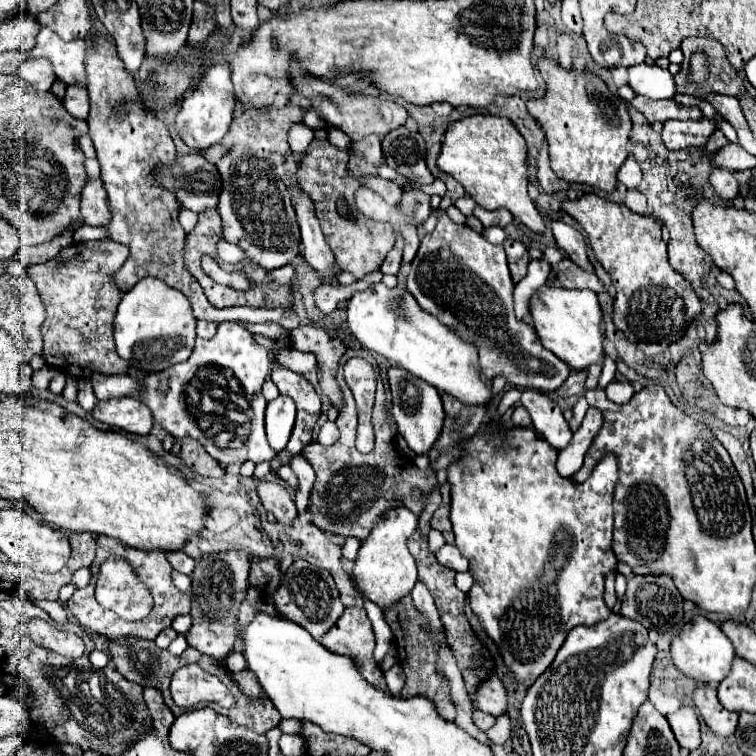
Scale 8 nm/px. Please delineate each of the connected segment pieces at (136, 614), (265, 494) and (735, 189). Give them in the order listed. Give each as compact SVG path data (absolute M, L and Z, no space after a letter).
M107 558L101 566L95 596L99 604L123 620L143 620L151 612L151 594L121 558Z
M257 480L257 494L259 494L265 510L271 512L277 522L293 524L297 510L295 510L295 502L285 486L281 486L277 482Z
M721 168L713 170L713 174L709 176L709 182L715 188L715 192L721 196L721 200L725 200L725 202L733 200L739 194L739 184L737 184L733 172L729 172L729 170L721 170Z

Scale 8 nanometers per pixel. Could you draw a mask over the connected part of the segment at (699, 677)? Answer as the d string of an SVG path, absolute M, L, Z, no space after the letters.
M697 614L693 616L679 634L671 640L671 658L673 664L689 678L693 678L699 684L711 684L717 686L731 670L731 660L735 658L735 650L731 646L731 640L719 630L719 624L711 622L709 618Z

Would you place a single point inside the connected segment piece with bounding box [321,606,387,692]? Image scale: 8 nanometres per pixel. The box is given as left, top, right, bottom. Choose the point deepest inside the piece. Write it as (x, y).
(353, 636)

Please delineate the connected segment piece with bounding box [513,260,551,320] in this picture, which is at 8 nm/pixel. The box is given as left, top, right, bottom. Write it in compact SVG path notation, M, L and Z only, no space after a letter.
M531 260L529 262L529 272L527 276L515 286L513 290L513 302L515 302L515 314L517 314L517 320L525 320L527 314L529 314L529 296L539 290L547 278L549 278L549 272L551 272L551 264L545 262L545 260Z

